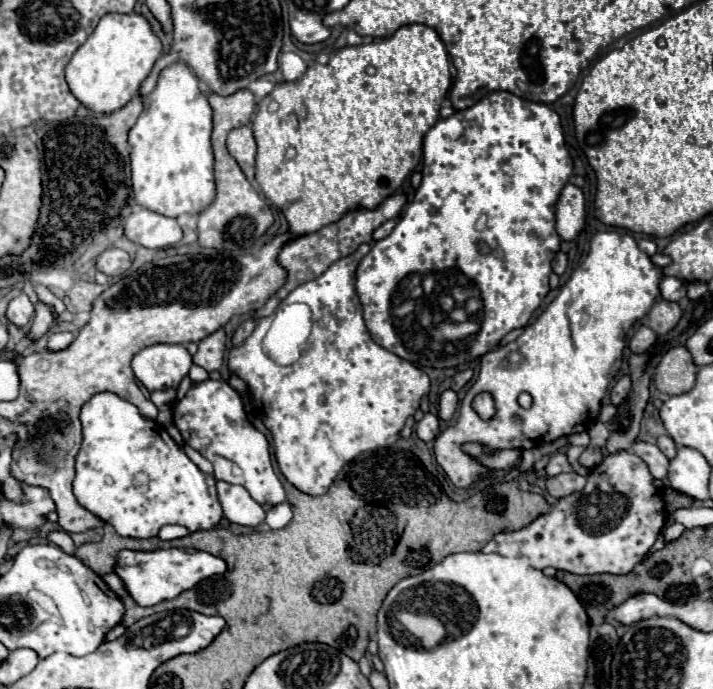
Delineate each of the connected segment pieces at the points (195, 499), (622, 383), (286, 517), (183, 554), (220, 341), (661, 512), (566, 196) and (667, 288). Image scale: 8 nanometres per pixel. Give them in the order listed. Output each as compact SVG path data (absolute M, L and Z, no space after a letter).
M112 392L92 396L82 406L80 420L84 440L76 460L78 472L74 480L74 496L86 510L96 514L102 522L112 524L120 536L130 538L154 538L166 524L180 524L190 532L218 526L222 506L216 496L214 476L204 474L158 422L144 418L134 404Z
M622 376L622 378L614 384L614 388L610 390L610 402L612 402L614 406L620 406L620 404L626 400L626 396L630 394L630 390L632 390L630 376Z
M280 502L266 512L266 524L270 528L284 528L292 520L292 508L288 502Z
M160 549L154 552L134 552L134 550L122 550L118 556L118 562L114 566L114 572L122 578L126 584L130 596L140 606L154 606L162 600L176 598L178 594L194 588L198 582L224 574L226 562L218 556L212 556L208 552L200 552L194 549Z
M218 330L210 336L206 336L198 344L198 352L194 354L194 364L202 366L206 372L218 370L224 360L224 348L226 348L226 334L224 330Z
M618 452L608 454L596 468L590 470L582 492L558 500L554 506L550 506L548 514L542 514L522 530L496 534L482 552L494 552L500 556L526 556L538 570L552 566L572 574L628 574L654 546L660 530L666 524L666 516L666 504L654 486L654 476L650 474L646 462L634 452Z
M566 184L556 204L556 232L560 234L562 240L570 242L582 232L586 224L584 210L586 202L582 190L576 188L574 184Z
M666 278L666 280L662 280L662 284L660 284L660 298L678 302L684 296L686 296L686 284L684 282L680 282L678 278Z

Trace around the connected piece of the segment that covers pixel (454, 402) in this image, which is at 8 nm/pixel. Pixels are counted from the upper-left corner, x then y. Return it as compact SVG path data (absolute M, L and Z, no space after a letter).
M454 390L442 392L438 416L440 416L442 420L450 420L450 418L454 416L454 412L456 412L456 406L458 406L458 396L456 396L456 392L454 392Z

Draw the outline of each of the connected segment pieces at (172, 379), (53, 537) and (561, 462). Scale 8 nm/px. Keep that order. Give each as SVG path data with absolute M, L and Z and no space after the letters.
M154 344L140 350L132 360L132 370L148 392L178 388L190 366L192 356L180 344Z
M54 530L54 532L48 534L48 538L50 538L50 542L54 542L56 546L60 546L66 554L72 556L72 554L76 552L76 546L74 546L72 538L70 538L66 532L62 532L62 530Z
M564 452L554 454L554 456L550 458L548 466L546 466L546 474L548 474L548 476L558 476L558 474L566 474L566 472L572 472L572 466L570 466L566 454L564 454Z

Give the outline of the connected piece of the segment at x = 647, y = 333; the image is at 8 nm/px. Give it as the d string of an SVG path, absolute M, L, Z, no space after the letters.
M640 326L640 330L630 340L630 350L634 354L644 354L652 348L654 342L656 342L656 334L648 326Z

